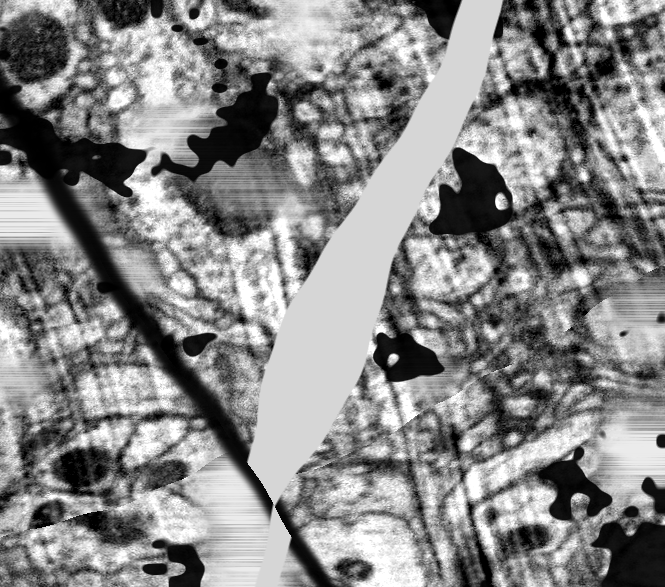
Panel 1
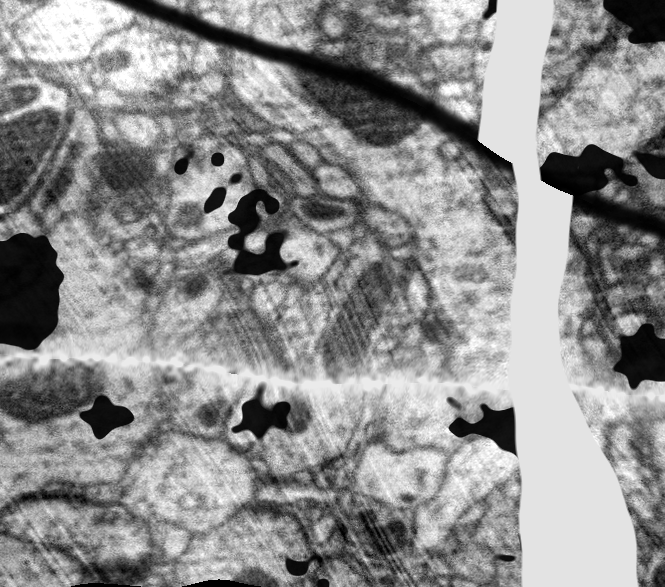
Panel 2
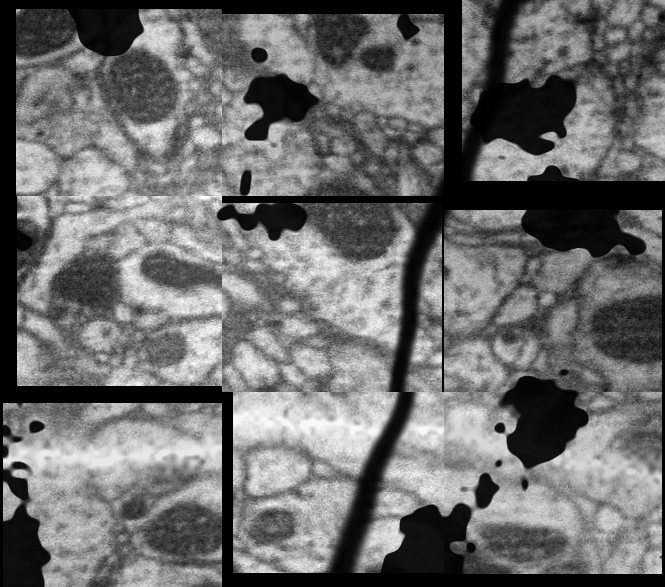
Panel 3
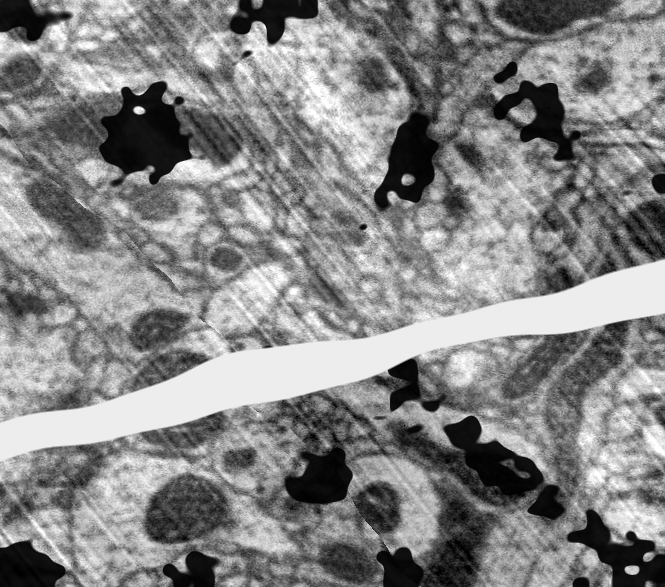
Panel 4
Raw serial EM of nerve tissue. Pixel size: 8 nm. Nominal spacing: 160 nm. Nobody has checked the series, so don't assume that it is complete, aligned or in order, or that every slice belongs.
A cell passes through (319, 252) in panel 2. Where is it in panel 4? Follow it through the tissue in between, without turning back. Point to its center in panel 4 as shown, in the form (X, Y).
(258, 207)

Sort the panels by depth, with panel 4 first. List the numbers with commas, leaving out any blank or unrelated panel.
4, 3, 1, 2

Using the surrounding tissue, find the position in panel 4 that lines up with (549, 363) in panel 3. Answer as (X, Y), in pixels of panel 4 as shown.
(580, 255)

